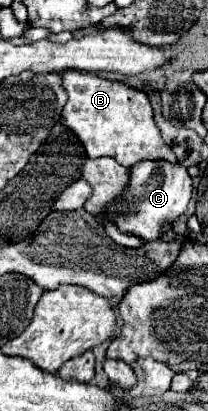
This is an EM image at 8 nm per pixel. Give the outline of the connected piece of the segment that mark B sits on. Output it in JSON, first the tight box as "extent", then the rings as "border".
{"extent":[62,69,176,167],"border":[[[76,69],[62,73],[62,87],[68,95],[62,111],[62,125],[80,139],[90,159],[108,155],[124,167],[132,167],[142,159],[176,161],[176,155],[160,137],[152,119],[152,105],[142,89]]]}

